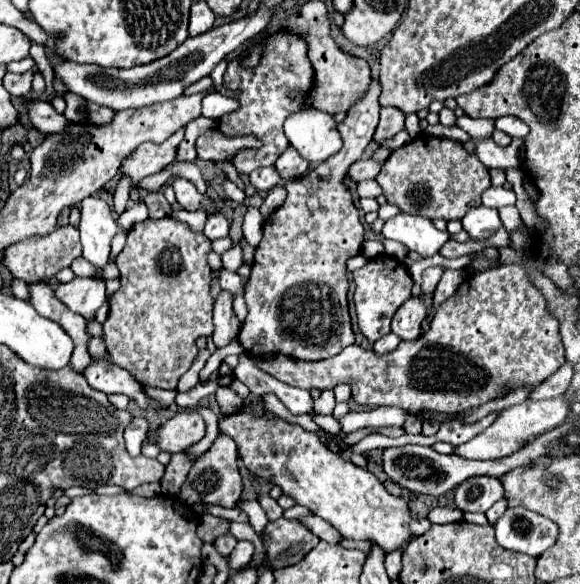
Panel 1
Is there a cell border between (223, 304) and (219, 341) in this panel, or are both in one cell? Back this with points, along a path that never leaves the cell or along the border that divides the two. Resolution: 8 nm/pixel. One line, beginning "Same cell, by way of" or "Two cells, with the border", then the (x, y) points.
Same cell, by way of (218, 317)

